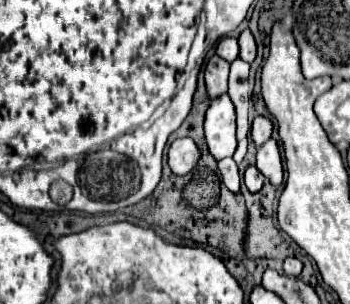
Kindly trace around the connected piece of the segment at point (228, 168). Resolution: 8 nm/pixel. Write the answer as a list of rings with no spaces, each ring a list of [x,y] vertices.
[[[222,159],[218,161],[218,169],[222,173],[222,179],[226,183],[226,187],[232,191],[232,193],[238,193],[240,191],[240,175],[238,175],[238,165],[234,163],[234,159]]]

